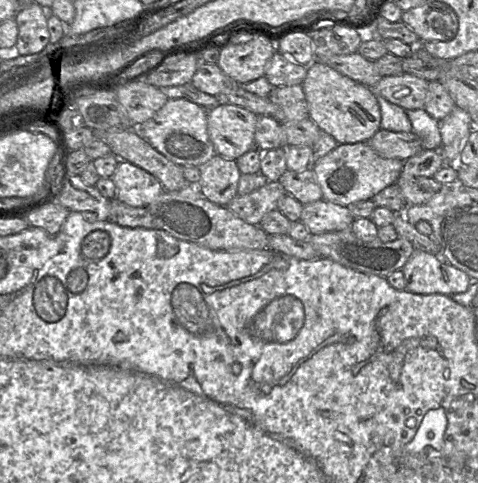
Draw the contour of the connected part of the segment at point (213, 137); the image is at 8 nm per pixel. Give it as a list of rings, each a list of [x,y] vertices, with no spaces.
[[[220,104],[207,111],[208,135],[216,154],[226,159],[236,160],[241,155],[256,148],[254,135],[258,117],[253,112],[233,104]]]

